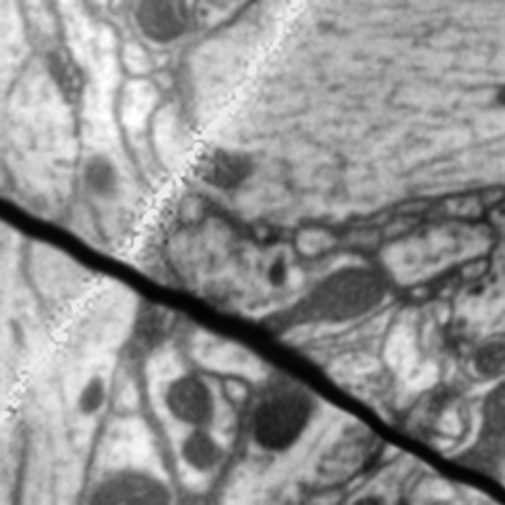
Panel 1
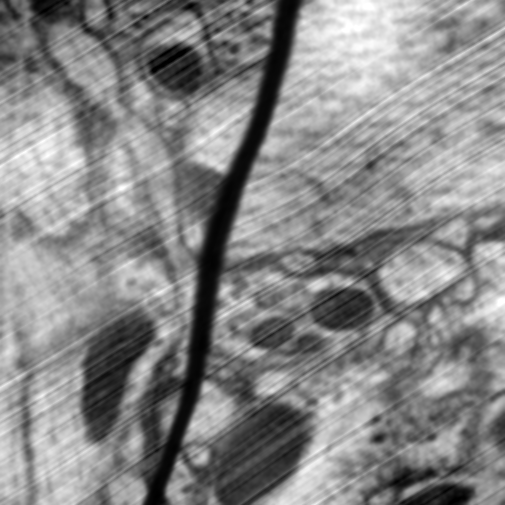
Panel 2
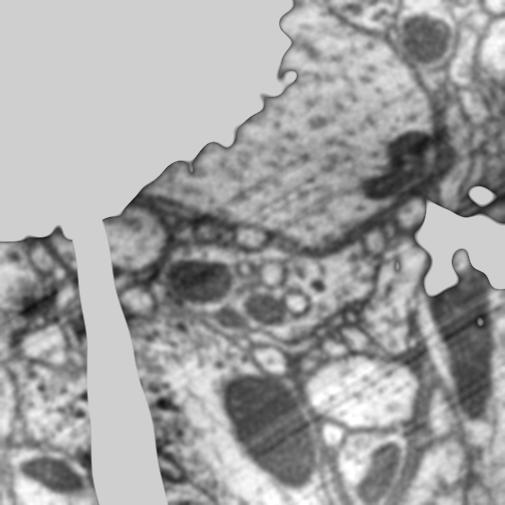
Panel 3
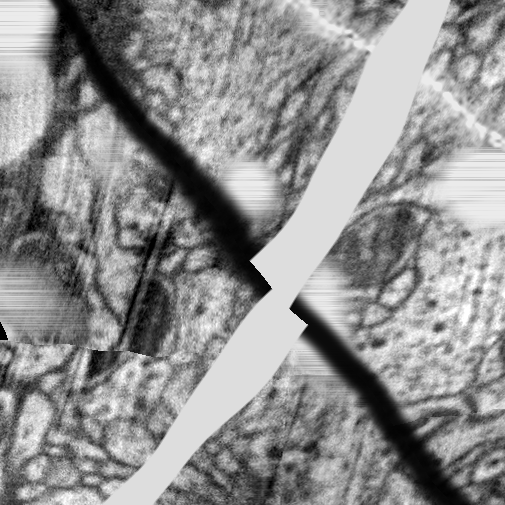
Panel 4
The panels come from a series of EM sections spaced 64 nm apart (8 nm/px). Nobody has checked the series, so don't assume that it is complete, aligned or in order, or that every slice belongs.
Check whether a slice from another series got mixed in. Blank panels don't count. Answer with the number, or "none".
4

